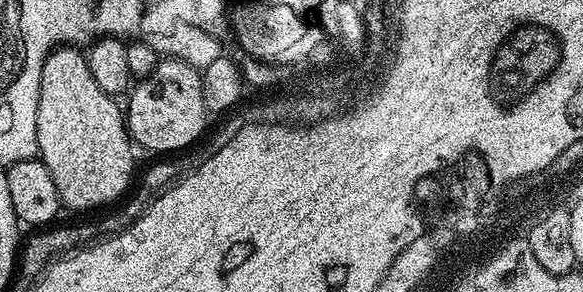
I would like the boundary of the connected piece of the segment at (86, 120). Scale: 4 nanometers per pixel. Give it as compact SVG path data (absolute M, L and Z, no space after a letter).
M79 47L53 49L44 63L40 79L36 146L39 159L43 160L46 170L50 170L54 177L61 205L67 211L69 208L72 212L88 212L91 208L104 208L112 203L115 205L133 187L131 184L134 184L137 175L136 156L132 153L134 141L128 131L125 113L121 105L119 108L116 104L119 103L106 94L98 82L94 82L87 55Z

